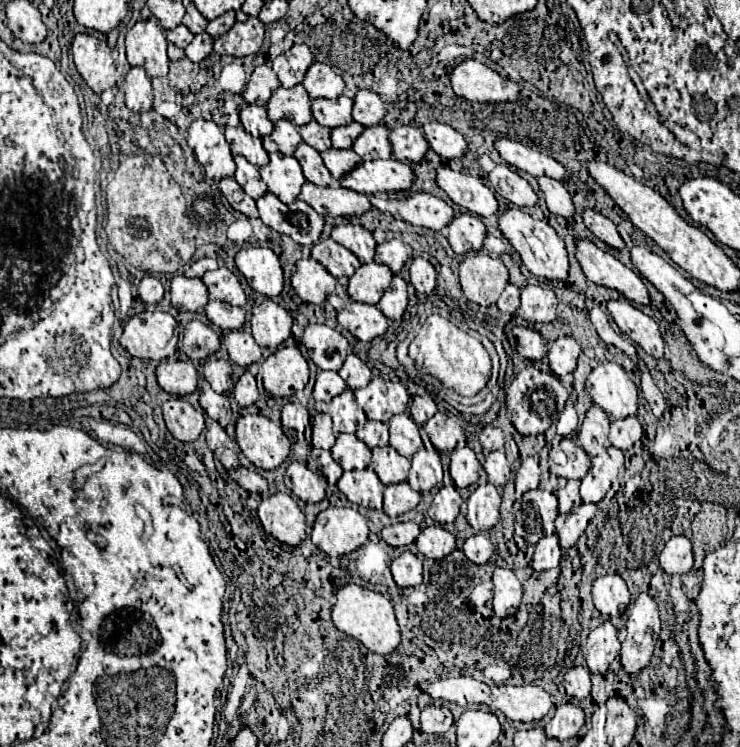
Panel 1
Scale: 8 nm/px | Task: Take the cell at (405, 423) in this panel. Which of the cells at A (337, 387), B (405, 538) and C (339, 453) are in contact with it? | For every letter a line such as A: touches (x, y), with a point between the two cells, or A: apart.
A: apart
B: apart
C: apart

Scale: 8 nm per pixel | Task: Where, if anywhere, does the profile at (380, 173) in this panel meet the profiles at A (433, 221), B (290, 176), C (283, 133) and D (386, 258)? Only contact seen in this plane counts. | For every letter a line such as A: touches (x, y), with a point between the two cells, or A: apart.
A: touches (378, 194)
B: apart
C: apart
D: apart

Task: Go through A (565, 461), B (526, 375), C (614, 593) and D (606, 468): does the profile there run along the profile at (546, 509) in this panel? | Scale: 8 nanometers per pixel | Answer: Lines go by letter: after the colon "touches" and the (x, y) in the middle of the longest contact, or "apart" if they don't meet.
A: apart
B: apart
C: apart
D: apart

